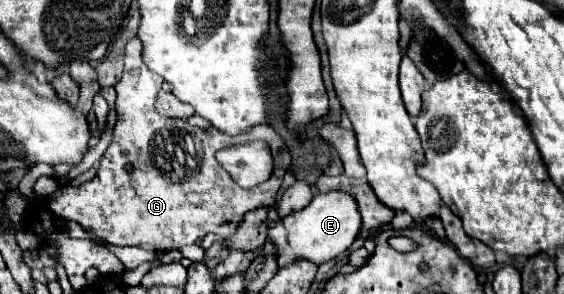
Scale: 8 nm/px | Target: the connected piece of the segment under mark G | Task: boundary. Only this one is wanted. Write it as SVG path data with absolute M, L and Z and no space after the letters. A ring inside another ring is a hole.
M131 38L125 46L123 76L115 84L117 124L113 130L113 142L105 150L93 180L85 182L79 188L73 188L73 186L59 188L47 198L47 206L55 216L77 222L83 230L95 234L97 238L113 246L137 246L151 252L163 252L163 250L179 250L181 246L189 246L189 244L199 244L207 232L213 232L221 238L229 238L231 234L235 234L235 230L239 228L239 222L243 222L243 216L247 212L261 206L273 206L277 190L281 188L283 174L291 164L291 154L283 138L271 126L257 126L245 136L245 142L251 142L251 140L267 142L271 146L271 154L275 162L273 174L267 182L245 190L237 186L231 180L231 176L215 160L217 150L233 146L239 140L227 134L221 134L213 126L209 130L201 130L183 120L161 116L155 110L155 98L157 98L157 92L161 90L161 84L163 84L163 78L151 72L141 60L139 38Z

